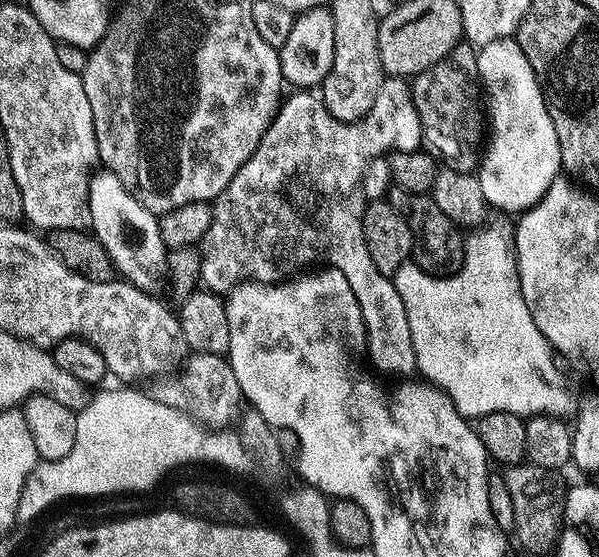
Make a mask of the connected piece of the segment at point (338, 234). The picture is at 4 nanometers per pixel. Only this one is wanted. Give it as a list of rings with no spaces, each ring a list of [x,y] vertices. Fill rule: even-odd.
[[[384,77],[377,100],[373,100],[373,108],[355,122],[334,118],[318,93],[292,94],[295,94],[292,98],[291,95],[284,97],[253,156],[241,164],[237,176],[233,176],[219,197],[214,199],[213,224],[209,224],[209,232],[201,243],[202,285],[223,296],[242,280],[277,283],[298,275],[304,268],[326,264],[343,273],[345,280],[349,280],[349,288],[353,288],[353,296],[357,296],[357,304],[361,304],[367,329],[366,357],[371,357],[372,364],[383,374],[414,375],[413,336],[409,336],[405,304],[401,304],[401,296],[397,296],[394,281],[373,264],[373,256],[369,256],[365,244],[362,188],[363,173],[371,158],[384,157],[392,150],[418,150],[424,145],[421,120],[410,85],[401,78]]]

